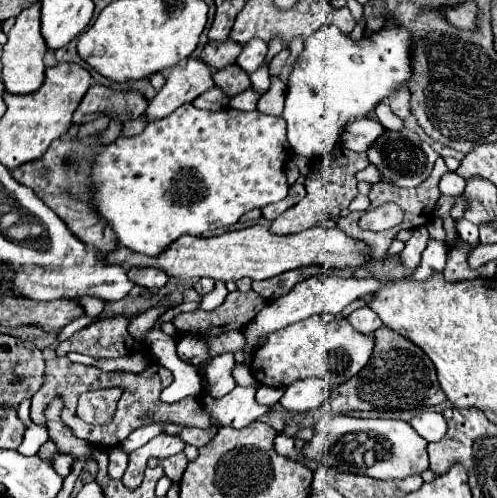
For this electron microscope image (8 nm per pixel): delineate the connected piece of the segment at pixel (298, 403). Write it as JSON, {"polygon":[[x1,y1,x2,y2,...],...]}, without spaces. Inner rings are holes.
{"polygon":[[318,377,302,379,286,387,280,405,286,411,298,413,298,411,314,411,318,409,330,395,330,383]]}

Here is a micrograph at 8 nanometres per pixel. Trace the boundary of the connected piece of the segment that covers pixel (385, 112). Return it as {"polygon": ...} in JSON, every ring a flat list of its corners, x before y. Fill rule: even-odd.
{"polygon":[[382,101,375,109,379,122,386,127,386,129,399,131,398,127,402,126,402,120,397,117,390,109,389,105]]}

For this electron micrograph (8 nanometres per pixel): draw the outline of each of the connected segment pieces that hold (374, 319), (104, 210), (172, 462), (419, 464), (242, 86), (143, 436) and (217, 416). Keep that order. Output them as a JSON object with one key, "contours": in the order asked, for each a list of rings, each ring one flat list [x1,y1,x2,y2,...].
{"contours":[[[362,307,362,309,356,309,354,313,348,315,348,321,352,323,352,327,360,333,374,333,378,327,382,327,382,321,380,317,370,309,370,307]],[[184,103,172,115,156,119,134,137,118,137,112,143,96,143,90,161,92,205,114,229,118,243,144,253,158,255,180,235,202,235,210,229,228,227,250,209,266,207,288,195,286,163,292,157,282,117,260,111,204,111]],[[178,453,178,455,168,457,168,459,154,459,154,463,164,469,164,475,166,477,170,477,172,481,180,481,182,479,182,473,186,471,188,459,186,459,184,453]],[[346,415,322,417,316,423,314,439,304,447,306,457,314,457,328,467,368,475,374,479,404,479,428,469,428,441,414,427,396,419,356,419]],[[230,63,228,67,224,67,224,71,214,71,214,83,230,97,238,95,240,91,246,91,252,85,248,73,240,71,236,63]],[[154,423,136,429,120,444,120,448,126,454,131,453,146,444,150,439,161,434,165,425,164,423]],[[236,385,230,393,226,393,220,399,206,395,202,399,204,411,208,411,210,419,218,421,222,427,242,429,242,427,250,425,252,421,260,419,270,409,270,407,258,405,254,399,254,393,256,393,256,387]]]}

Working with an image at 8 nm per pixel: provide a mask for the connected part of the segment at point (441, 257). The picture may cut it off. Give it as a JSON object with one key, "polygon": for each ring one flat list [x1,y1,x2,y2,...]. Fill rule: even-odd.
{"polygon":[[428,241,428,247,422,251,422,261,410,275,414,281,424,281,430,279,430,275,442,275,446,267,446,257,448,249,443,241]]}

